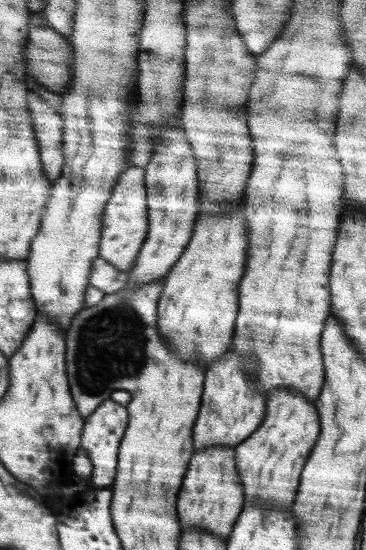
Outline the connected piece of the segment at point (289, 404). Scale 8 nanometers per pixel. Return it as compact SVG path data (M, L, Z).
M274 388L268 394L268 419L264 417L264 425L242 444L235 448L236 463L239 468L240 481L246 492L246 502L260 502L270 505L284 505L291 508L295 503L294 495L300 481L300 471L308 461L310 451L315 449L314 441L319 441L320 421L316 407L308 401L296 388Z

